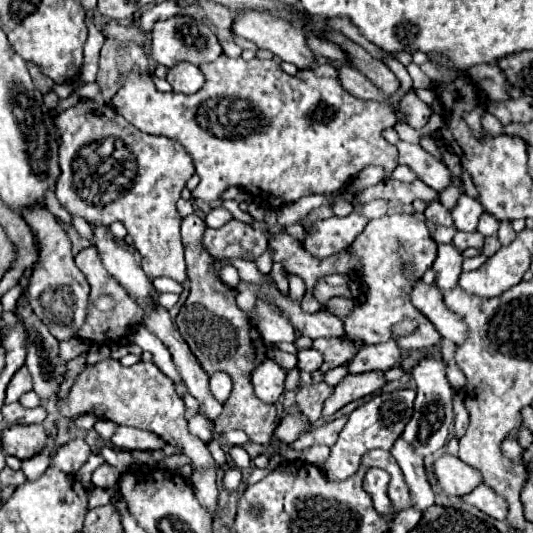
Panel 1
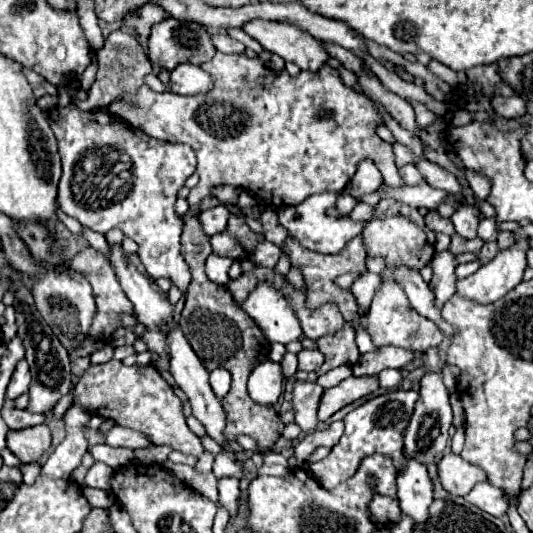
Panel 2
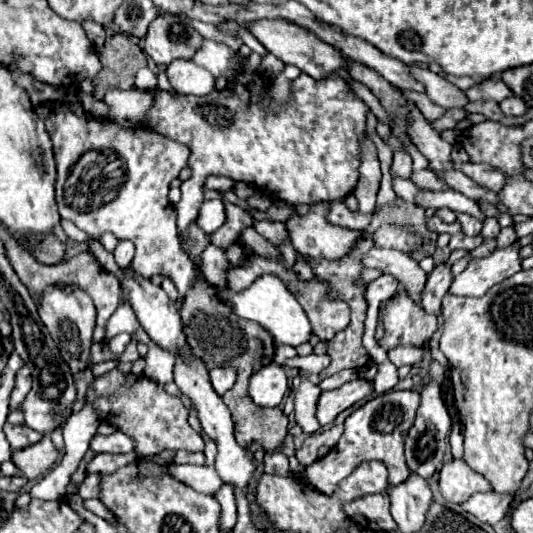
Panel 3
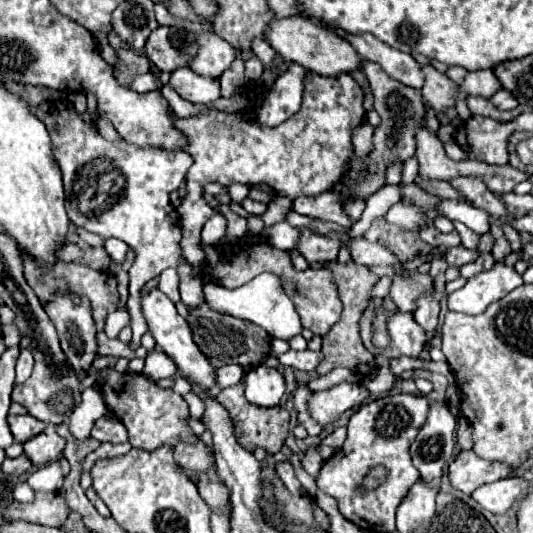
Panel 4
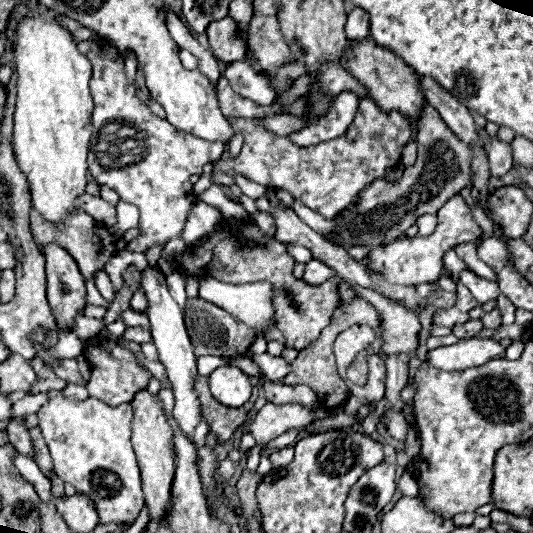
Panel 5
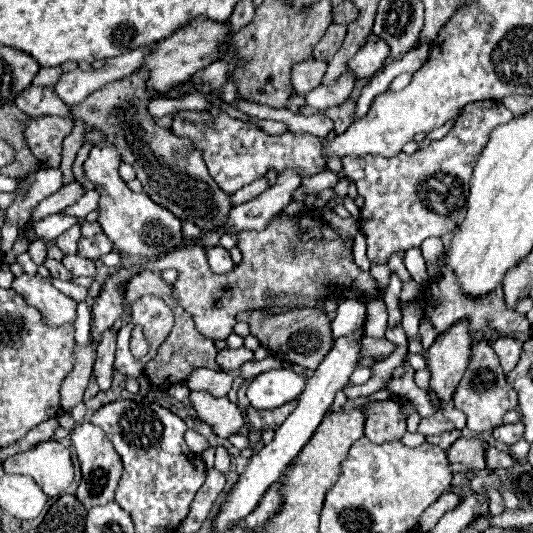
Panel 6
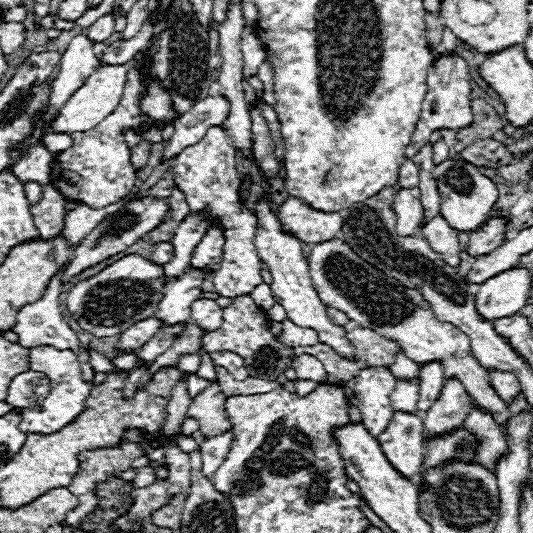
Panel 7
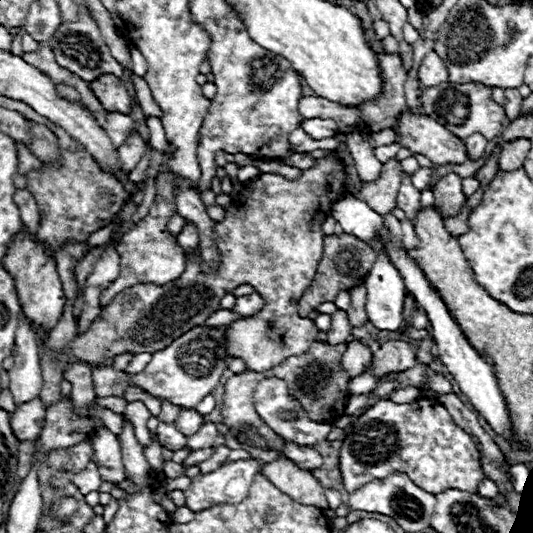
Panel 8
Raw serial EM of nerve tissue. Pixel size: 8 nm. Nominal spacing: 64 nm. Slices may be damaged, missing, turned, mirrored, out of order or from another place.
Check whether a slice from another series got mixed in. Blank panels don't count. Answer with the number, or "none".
7

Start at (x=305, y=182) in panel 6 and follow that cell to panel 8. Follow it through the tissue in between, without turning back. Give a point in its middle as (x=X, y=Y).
(x=254, y=109)

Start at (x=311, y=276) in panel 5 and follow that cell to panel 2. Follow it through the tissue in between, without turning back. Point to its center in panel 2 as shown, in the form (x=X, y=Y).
(x=307, y=223)

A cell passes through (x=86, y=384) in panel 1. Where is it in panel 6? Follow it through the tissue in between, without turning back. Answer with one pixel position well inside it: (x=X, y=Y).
(x=382, y=423)

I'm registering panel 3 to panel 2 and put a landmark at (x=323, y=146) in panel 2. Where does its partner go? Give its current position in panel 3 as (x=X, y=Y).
(x=324, y=150)

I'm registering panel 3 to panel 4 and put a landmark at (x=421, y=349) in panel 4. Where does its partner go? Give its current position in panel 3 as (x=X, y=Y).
(x=420, y=342)

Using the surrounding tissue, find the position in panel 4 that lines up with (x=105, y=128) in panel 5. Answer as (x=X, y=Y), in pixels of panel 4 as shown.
(x=75, y=180)

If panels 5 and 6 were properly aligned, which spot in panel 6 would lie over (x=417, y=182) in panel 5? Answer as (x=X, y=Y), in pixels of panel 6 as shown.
(x=146, y=135)

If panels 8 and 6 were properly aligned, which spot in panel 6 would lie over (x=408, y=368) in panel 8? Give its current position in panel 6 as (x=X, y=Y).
(x=223, y=436)

